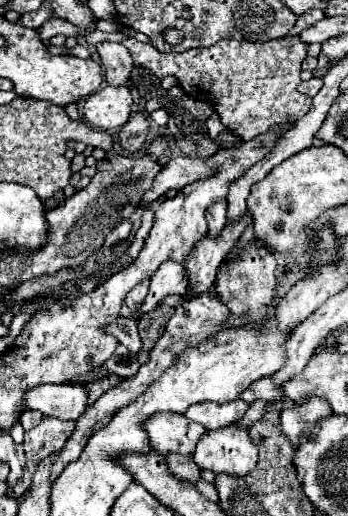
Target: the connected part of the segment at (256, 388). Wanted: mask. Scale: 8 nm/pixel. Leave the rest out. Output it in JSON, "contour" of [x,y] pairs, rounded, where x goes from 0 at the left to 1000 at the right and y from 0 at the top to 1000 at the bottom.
{"contour":[[[767,731],[767,734],[744,734],[733,742],[721,742],[721,750],[710,750],[710,758],[698,758],[693,773],[704,781],[727,781],[739,773],[779,773],[779,777],[807,777],[813,773],[813,762],[802,754],[790,754],[784,738]]]}

